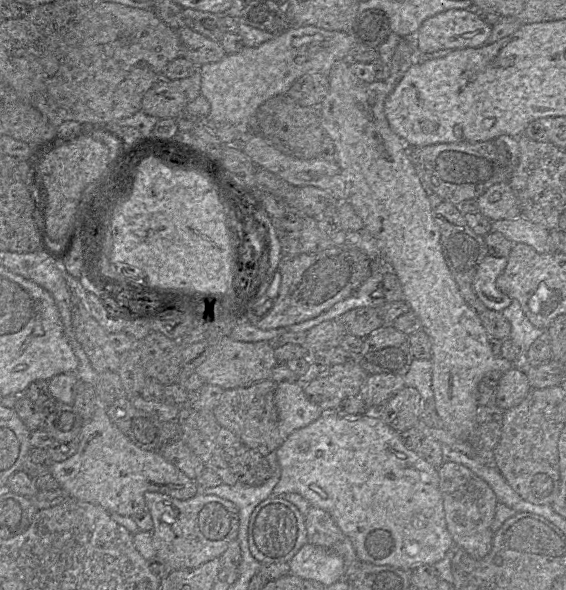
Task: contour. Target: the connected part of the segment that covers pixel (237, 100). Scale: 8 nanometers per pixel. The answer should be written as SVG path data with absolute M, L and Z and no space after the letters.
M291 25L281 34L256 47L244 47L234 54L226 54L218 62L207 63L199 68L201 74L201 94L210 103L209 117L222 123L242 127L243 123L254 116L257 109L268 99L287 94L292 84L306 73L328 73L332 66L339 60L348 59L350 49L355 42L351 32L330 31L313 25Z

